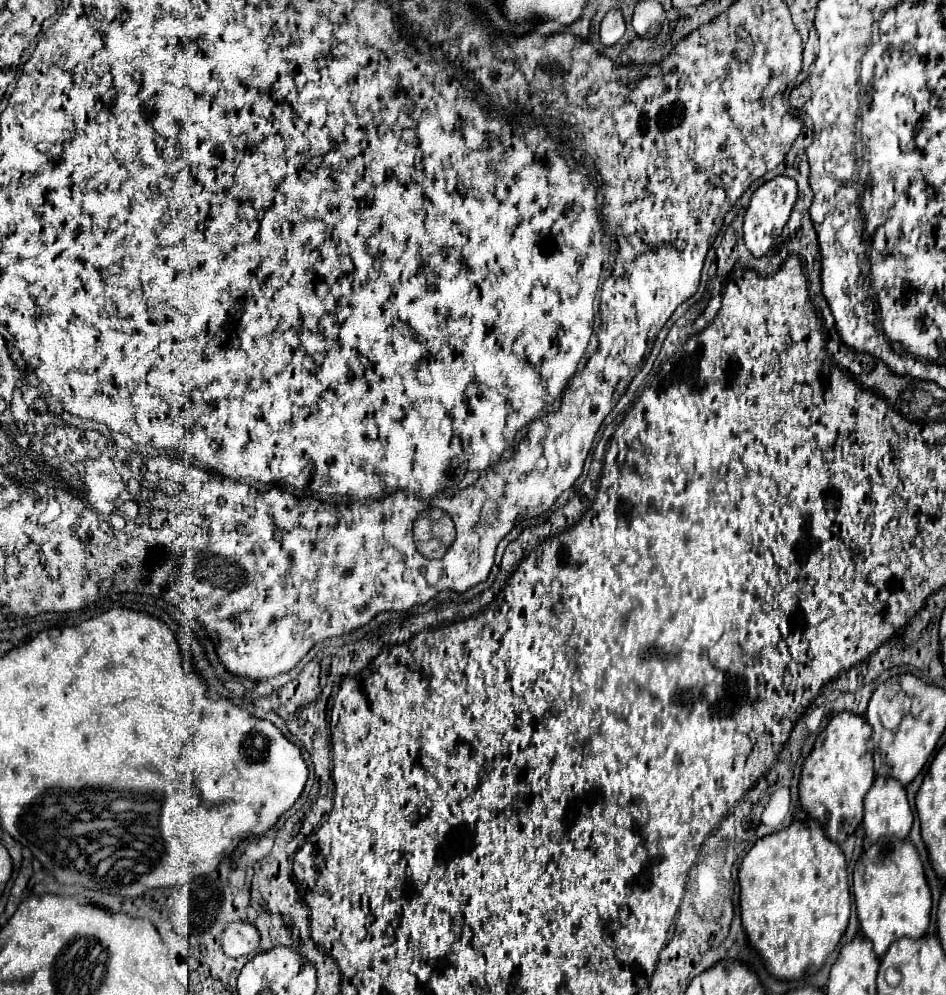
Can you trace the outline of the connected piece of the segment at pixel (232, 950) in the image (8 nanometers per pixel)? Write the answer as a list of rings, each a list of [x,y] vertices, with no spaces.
[[[234,921],[226,927],[222,935],[222,947],[228,957],[242,957],[250,955],[258,949],[260,943],[260,931],[246,921]]]

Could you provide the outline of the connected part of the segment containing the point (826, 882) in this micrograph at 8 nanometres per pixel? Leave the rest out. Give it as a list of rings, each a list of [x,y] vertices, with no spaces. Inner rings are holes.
[[[808,819],[806,823],[794,821],[782,831],[766,835],[754,843],[742,859],[738,871],[740,883],[740,917],[750,943],[760,953],[768,973],[776,979],[800,979],[806,971],[816,973],[828,955],[840,943],[850,917],[850,887],[846,885],[846,859],[842,849],[830,841],[824,827]]]

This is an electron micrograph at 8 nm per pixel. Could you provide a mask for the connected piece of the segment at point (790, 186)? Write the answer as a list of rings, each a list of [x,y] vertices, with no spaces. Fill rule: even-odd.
[[[778,175],[772,181],[760,185],[754,195],[752,195],[752,203],[746,209],[746,219],[744,219],[744,243],[746,247],[752,251],[754,257],[762,257],[768,253],[768,249],[774,245],[774,239],[778,237],[778,233],[784,229],[784,225],[788,223],[790,211],[796,203],[796,195],[798,195],[798,187],[796,181],[786,177],[786,175]]]

